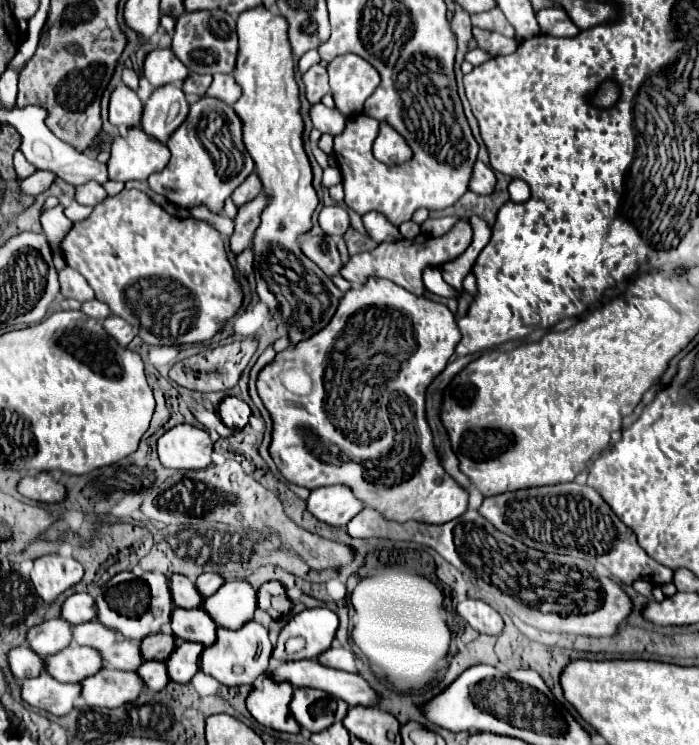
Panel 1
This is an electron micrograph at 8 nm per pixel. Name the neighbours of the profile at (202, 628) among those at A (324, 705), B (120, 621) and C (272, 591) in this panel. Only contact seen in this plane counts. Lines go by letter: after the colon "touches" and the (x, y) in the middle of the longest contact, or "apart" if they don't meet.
A: apart
B: touches (171, 615)
C: apart

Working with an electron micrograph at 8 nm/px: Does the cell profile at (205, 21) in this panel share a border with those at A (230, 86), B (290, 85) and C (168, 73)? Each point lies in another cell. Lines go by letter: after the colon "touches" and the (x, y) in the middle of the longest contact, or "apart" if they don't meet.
A: touches (222, 73)
B: touches (238, 45)
C: touches (179, 58)

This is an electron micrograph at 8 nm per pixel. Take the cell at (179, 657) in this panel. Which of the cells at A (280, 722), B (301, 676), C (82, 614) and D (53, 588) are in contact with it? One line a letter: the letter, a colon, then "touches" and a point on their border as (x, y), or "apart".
A: apart
B: apart
C: apart
D: apart

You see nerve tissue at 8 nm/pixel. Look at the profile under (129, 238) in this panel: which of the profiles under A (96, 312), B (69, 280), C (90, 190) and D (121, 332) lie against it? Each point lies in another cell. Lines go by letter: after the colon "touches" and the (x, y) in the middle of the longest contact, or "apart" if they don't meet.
A: touches (104, 303)
B: touches (83, 278)
C: touches (100, 203)
D: touches (127, 322)

